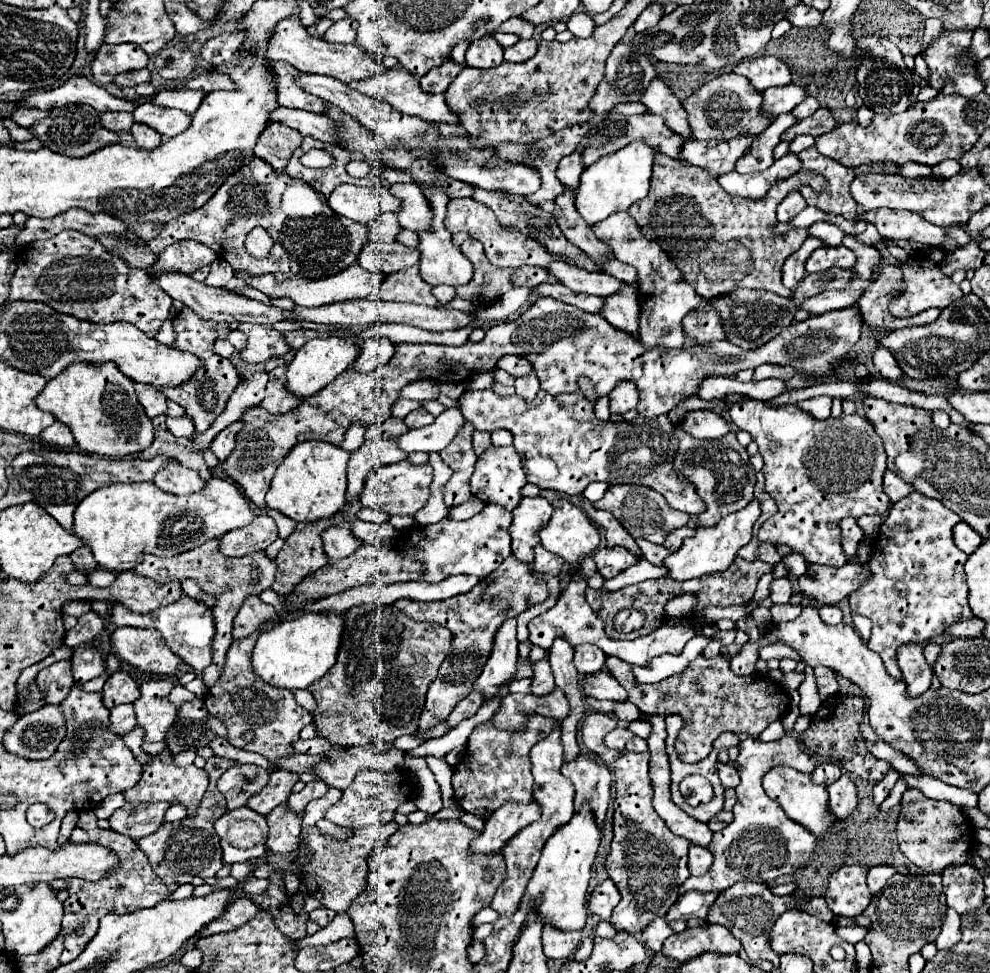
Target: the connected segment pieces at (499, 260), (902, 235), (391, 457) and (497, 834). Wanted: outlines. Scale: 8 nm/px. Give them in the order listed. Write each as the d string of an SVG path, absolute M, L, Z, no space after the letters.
M471 197L465 199L455 199L449 201L447 205L447 217L445 217L445 225L451 233L459 233L465 231L471 237L479 239L485 245L485 255L487 259L497 265L497 267L521 267L521 265L539 265L539 267L549 267L553 261L565 261L571 263L569 259L563 259L559 255L551 255L543 245L539 245L539 241L535 241L533 237L517 231L515 227L503 227L497 217L493 215L491 209L487 209L483 203L473 201Z
M873 209L865 211L861 221L875 225L885 239L913 239L927 247L937 247L945 253L953 253L955 249L959 249L955 239L947 237L945 229L923 221L923 217L917 217L915 213L895 209Z
M375 437L371 441L365 441L357 451L351 453L349 465L347 465L347 503L361 495L367 473L377 465L391 465L407 459L407 453L387 437Z
M529 801L527 805L503 805L485 823L481 835L471 843L471 853L493 855L501 853L511 837L541 817L539 805Z

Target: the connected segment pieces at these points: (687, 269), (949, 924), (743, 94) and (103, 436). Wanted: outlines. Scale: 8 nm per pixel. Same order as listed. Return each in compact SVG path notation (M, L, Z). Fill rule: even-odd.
M657 153L649 195L631 205L629 213L637 221L641 233L647 239L657 241L677 263L685 281L693 285L701 297L713 299L729 295L733 293L733 285L743 289L765 289L779 297L791 297L791 289L781 281L781 269L787 257L807 239L807 229L775 235L773 225L777 221L775 209L779 201L783 201L791 189L799 189L801 185L823 189L827 181L815 173L795 173L777 181L763 199L749 201L729 195L705 169Z
M947 909L947 915L945 915L945 921L943 921L943 927L941 927L941 933L935 941L937 949L951 949L961 937L961 929L959 929L959 915L955 909Z
M725 73L711 79L685 101L693 137L695 139L735 139L741 135L763 133L775 121L775 117L763 115L761 99L763 95L745 77L737 73Z
M105 361L105 363L71 363L67 365L57 377L49 379L45 389L35 397L35 403L41 411L53 413L61 423L65 423L73 433L79 449L83 453L97 453L103 457L127 457L141 453L147 449L153 441L153 423L151 419L143 413L143 407L139 405L133 389L133 381L125 377L115 363Z

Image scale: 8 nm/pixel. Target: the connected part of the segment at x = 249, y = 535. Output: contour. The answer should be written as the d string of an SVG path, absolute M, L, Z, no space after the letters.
M257 515L247 527L225 533L219 539L219 551L225 557L243 557L267 549L275 541L275 521L269 515Z

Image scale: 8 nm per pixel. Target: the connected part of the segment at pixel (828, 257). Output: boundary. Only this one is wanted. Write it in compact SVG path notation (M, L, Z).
M821 247L811 253L807 259L807 273L817 273L817 271L827 271L831 267L841 267L841 269L851 269L855 265L855 253L849 251L847 247Z

